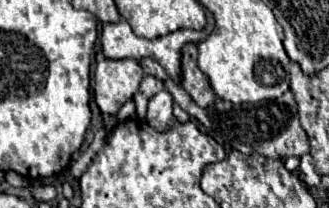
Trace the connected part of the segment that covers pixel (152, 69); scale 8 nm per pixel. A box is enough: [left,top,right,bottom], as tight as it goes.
[140,59,168,81]

